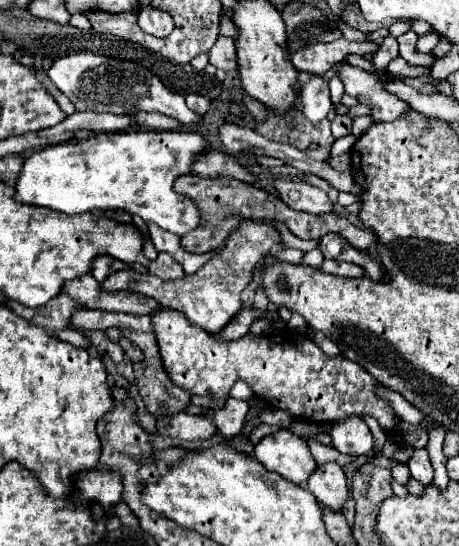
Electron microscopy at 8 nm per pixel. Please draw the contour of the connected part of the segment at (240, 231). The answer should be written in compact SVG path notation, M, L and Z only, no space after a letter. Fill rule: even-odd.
M242 221L236 231L228 237L226 245L216 251L216 255L194 275L182 277L182 283L164 281L150 273L136 273L136 271L116 271L104 283L104 291L134 291L146 297L160 301L162 307L182 311L188 321L206 329L208 333L220 333L234 315L240 313L242 301L240 293L250 285L256 267L262 265L266 255L272 255L274 249L280 245L280 231L268 223L258 221ZM168 285L168 289L164 289Z

